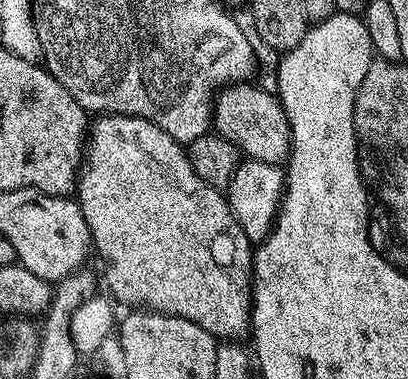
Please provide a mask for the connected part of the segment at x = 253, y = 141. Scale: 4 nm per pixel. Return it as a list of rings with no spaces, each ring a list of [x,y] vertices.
[[[249,81],[235,82],[218,91],[214,99],[212,126],[247,159],[273,166],[285,163],[290,156],[290,125],[277,93],[250,86]]]

